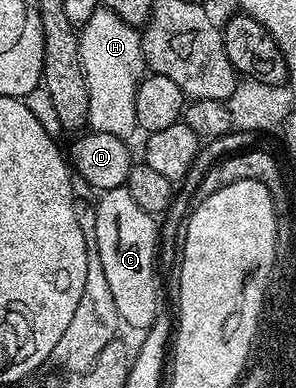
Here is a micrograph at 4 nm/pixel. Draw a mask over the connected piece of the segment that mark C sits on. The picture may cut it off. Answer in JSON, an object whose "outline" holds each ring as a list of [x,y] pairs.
{"outline":[[[126,185],[102,190],[102,192],[98,194],[98,197],[99,201],[96,200],[94,202],[95,214],[97,215],[97,251],[101,251],[101,267],[105,267],[105,279],[109,282],[109,292],[113,295],[113,303],[117,303],[117,315],[119,316],[120,322],[122,322],[126,328],[141,327],[148,330],[152,323],[161,317],[161,311],[159,311],[159,281],[155,278],[155,265],[157,266],[157,258],[160,256],[160,226],[155,226],[156,218],[152,213],[143,210],[140,205],[135,202],[133,195],[129,195]]]}

